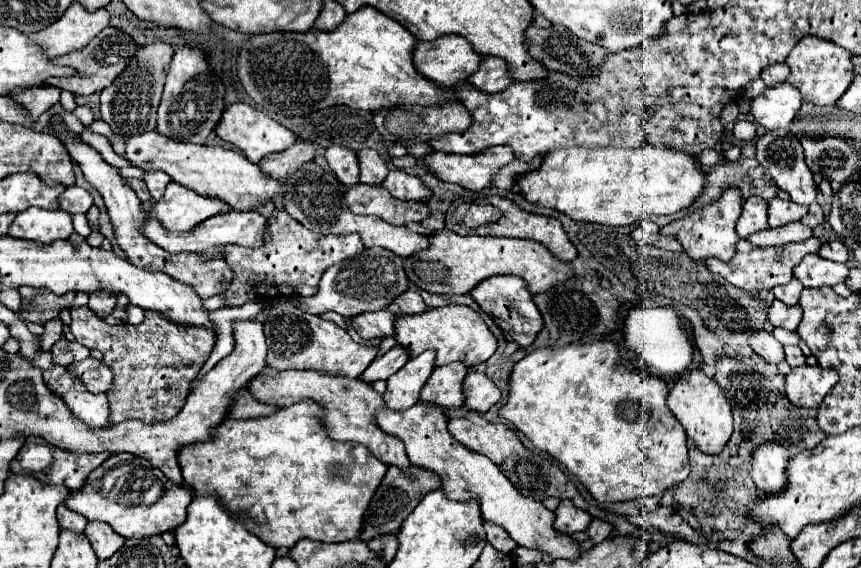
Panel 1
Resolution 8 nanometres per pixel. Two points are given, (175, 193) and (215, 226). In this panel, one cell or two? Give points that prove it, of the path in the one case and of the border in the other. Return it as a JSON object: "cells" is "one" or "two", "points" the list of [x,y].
{"cells":"two","points":[[151,213],[157,217],[157,222],[160,222],[166,229],[186,232],[196,228],[206,219],[210,219],[210,217],[233,210]]}

